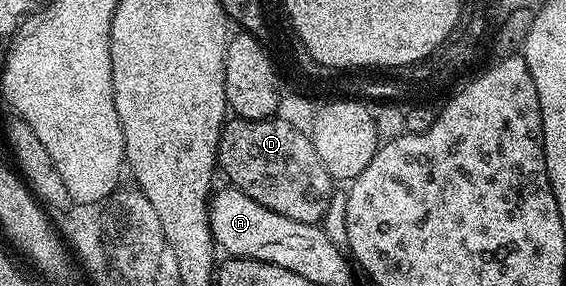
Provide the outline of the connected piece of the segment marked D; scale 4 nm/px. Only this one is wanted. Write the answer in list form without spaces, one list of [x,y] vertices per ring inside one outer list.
[[[231,118],[223,125],[219,139],[217,168],[228,176],[253,202],[293,218],[293,222],[319,224],[329,210],[333,181],[325,170],[310,135],[278,118],[240,120]]]

